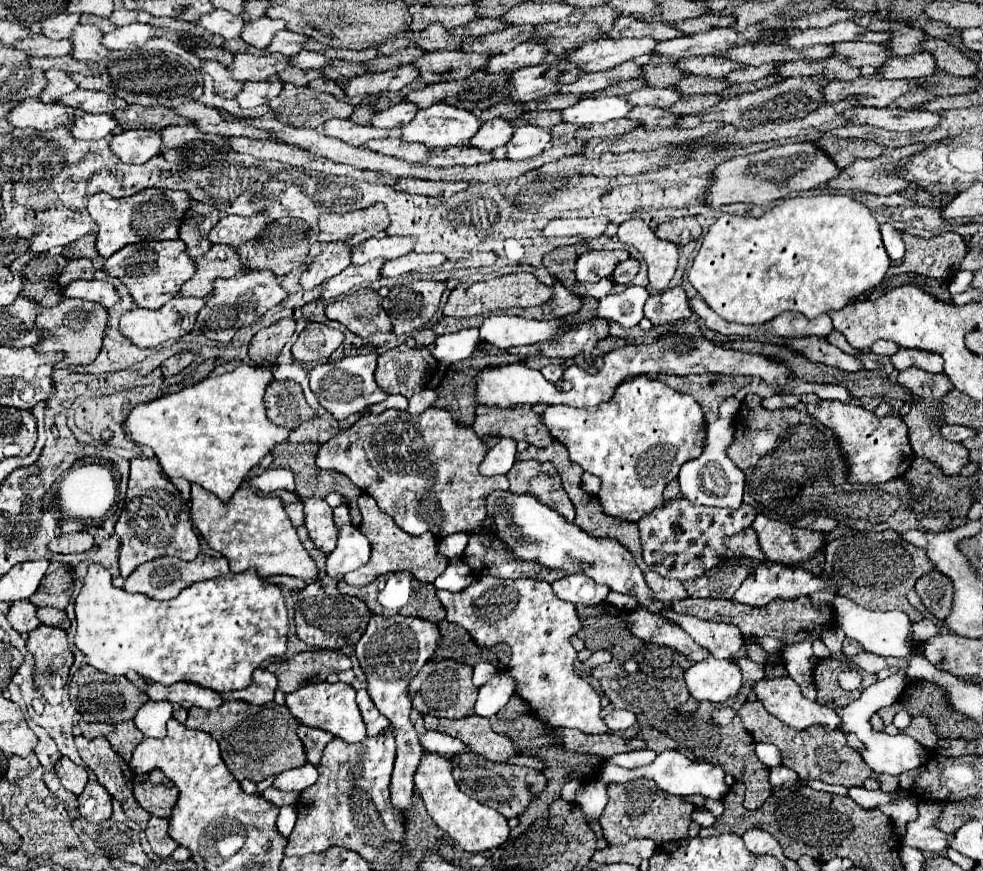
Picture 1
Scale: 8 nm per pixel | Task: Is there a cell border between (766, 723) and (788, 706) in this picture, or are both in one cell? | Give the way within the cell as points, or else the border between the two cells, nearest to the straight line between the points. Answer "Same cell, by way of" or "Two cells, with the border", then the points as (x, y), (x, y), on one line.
Two cells, with the border (754, 698), (763, 703), (765, 709), (771, 715), (778, 717), (780, 722), (793, 729), (807, 730), (807, 727), (810, 726), (823, 726)

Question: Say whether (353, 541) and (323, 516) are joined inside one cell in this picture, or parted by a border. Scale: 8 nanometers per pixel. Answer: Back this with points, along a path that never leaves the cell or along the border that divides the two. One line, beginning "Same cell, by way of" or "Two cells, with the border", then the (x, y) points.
Two cells, with the border (324, 498), (324, 500), (329, 504), (329, 507), (334, 508), (333, 515), (335, 525), (338, 527), (339, 530), (339, 538), (335, 550), (327, 554)

